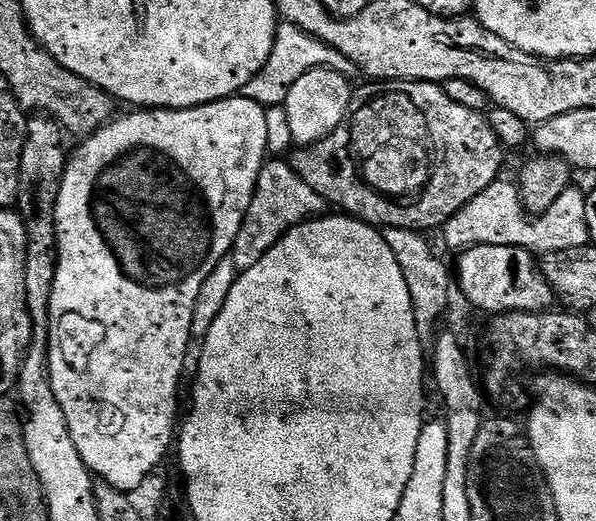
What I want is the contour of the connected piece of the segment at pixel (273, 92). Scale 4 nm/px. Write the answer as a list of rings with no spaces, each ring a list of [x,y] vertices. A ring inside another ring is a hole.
[[[280,21],[275,27],[275,39],[269,52],[269,60],[265,60],[261,72],[257,72],[257,76],[253,76],[253,80],[245,84],[241,94],[247,97],[249,102],[256,102],[265,108],[282,106],[289,96],[289,88],[293,88],[293,84],[297,84],[297,80],[301,80],[305,72],[314,70],[332,70],[348,76],[356,73],[355,66],[345,56],[341,56],[337,48],[317,40],[312,34],[293,24]]]

